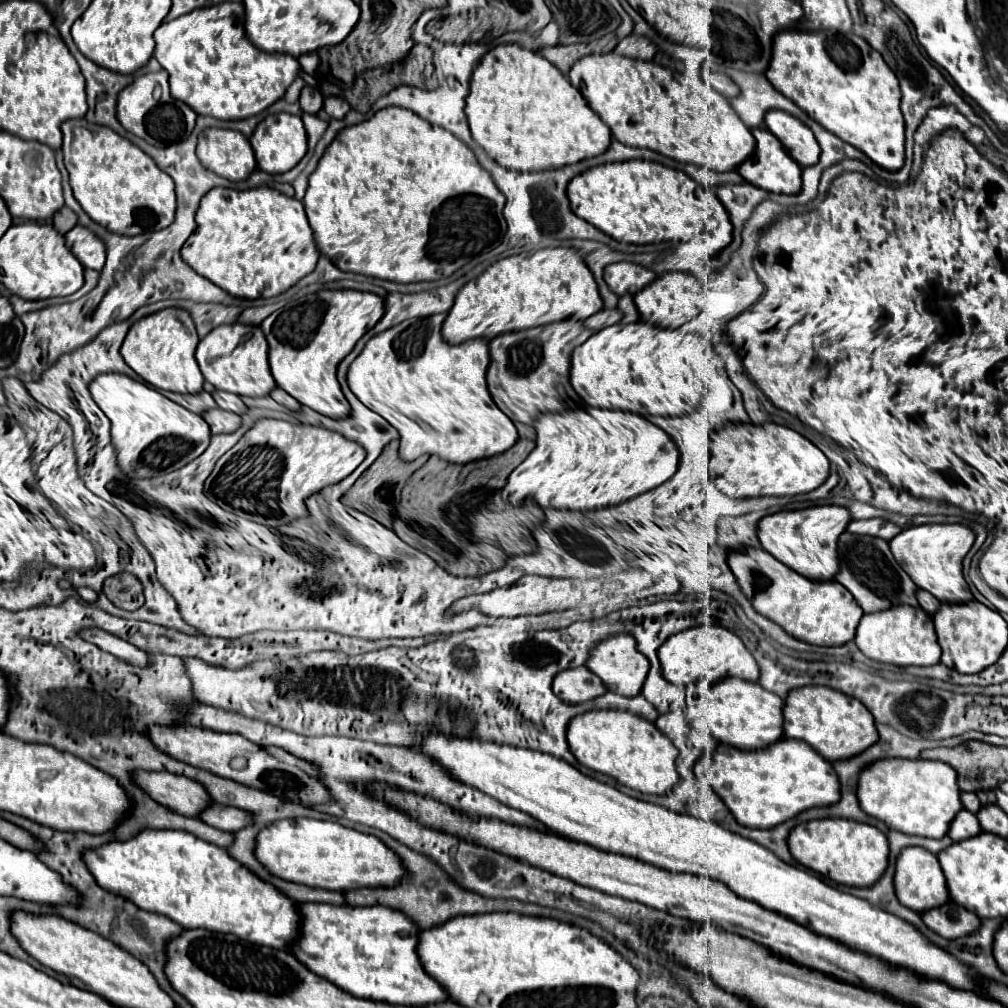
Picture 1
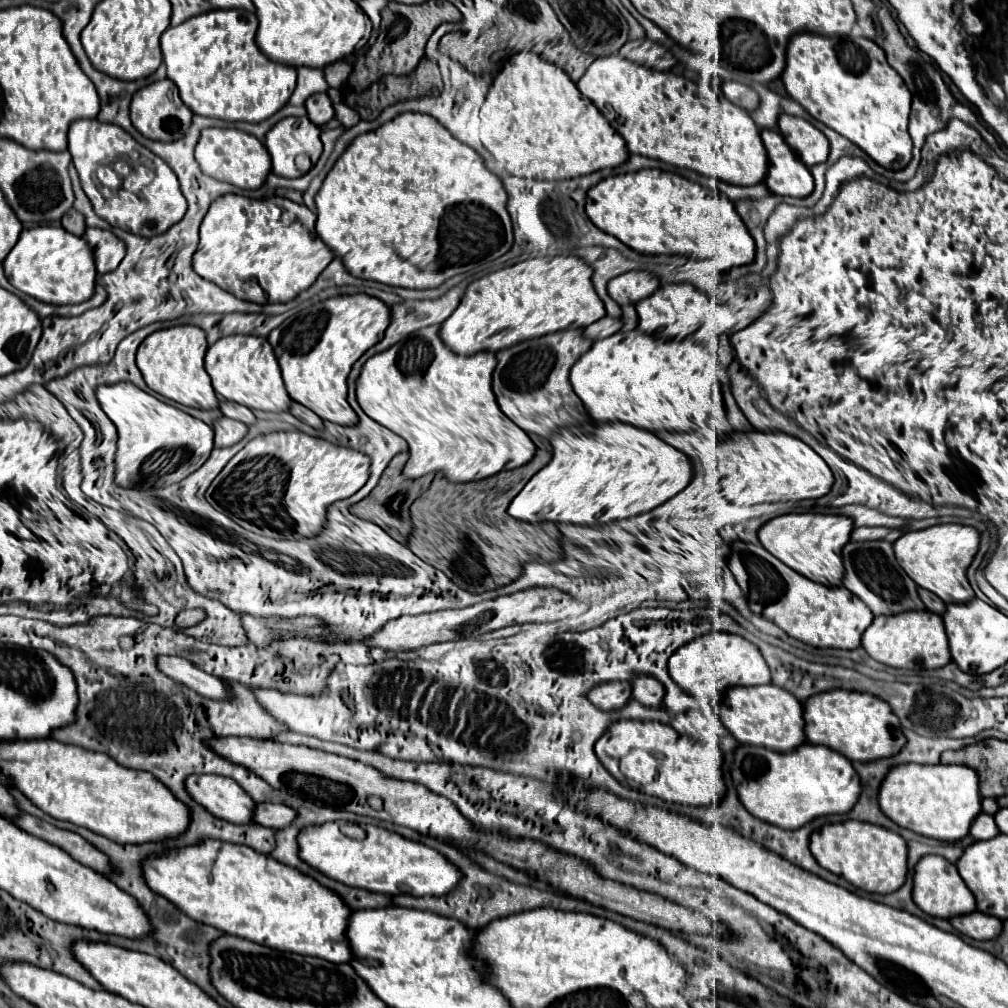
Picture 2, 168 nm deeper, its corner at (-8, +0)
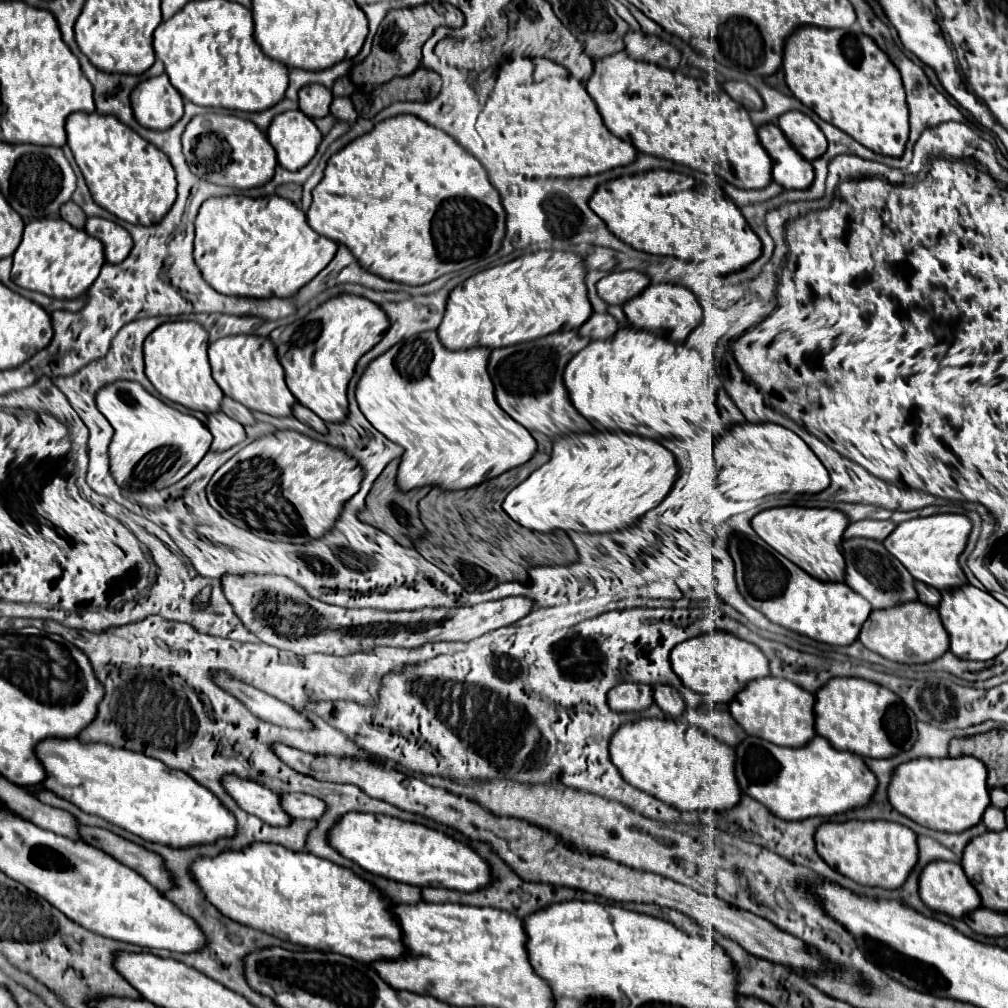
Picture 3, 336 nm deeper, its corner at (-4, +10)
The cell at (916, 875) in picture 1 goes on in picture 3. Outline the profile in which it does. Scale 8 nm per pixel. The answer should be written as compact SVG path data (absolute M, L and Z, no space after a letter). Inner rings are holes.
M930 862L920 874L920 898L930 910L952 918L964 918L982 904L956 862Z

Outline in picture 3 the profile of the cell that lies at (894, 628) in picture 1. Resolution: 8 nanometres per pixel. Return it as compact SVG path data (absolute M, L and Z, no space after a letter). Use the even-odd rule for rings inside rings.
M914 600L914 602L894 606L894 608L886 608L886 610L872 610L872 614L862 626L860 642L868 650L892 662L926 664L926 662L936 660L948 650L948 632L942 626L936 608Z

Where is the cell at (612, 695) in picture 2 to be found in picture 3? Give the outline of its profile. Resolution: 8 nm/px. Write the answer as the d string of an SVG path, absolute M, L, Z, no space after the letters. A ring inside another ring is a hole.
M624 682L618 688L610 690L608 704L616 712L642 712L654 704L654 690L648 684Z

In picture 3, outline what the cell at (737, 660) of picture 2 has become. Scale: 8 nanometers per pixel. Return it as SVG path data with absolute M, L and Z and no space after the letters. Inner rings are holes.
M722 630L708 632L674 646L674 650L670 652L670 662L682 684L706 696L706 700L712 704L728 704L742 688L748 686L748 682L770 674L768 660L758 646Z

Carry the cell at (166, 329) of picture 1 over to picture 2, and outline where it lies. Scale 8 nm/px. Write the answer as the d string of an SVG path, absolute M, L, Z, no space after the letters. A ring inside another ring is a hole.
M190 324L172 326L172 328L152 332L150 336L144 338L144 342L136 352L136 364L146 384L154 392L184 406L210 410L210 408L218 408L218 400L210 382L210 376L204 370L206 348L208 348L208 342L202 328L190 326Z

